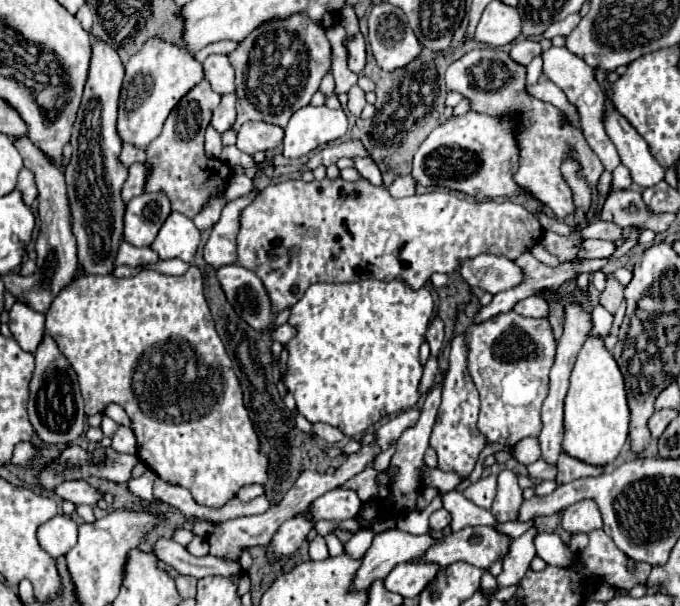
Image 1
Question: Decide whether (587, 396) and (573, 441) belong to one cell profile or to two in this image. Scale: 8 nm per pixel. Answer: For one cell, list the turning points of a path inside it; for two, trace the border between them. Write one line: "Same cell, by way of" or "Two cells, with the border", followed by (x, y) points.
Same cell, by way of (584, 421)

